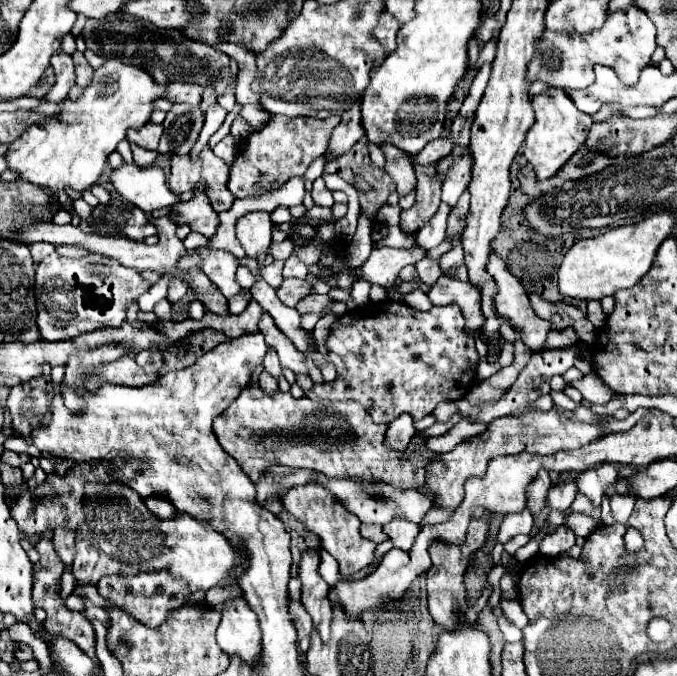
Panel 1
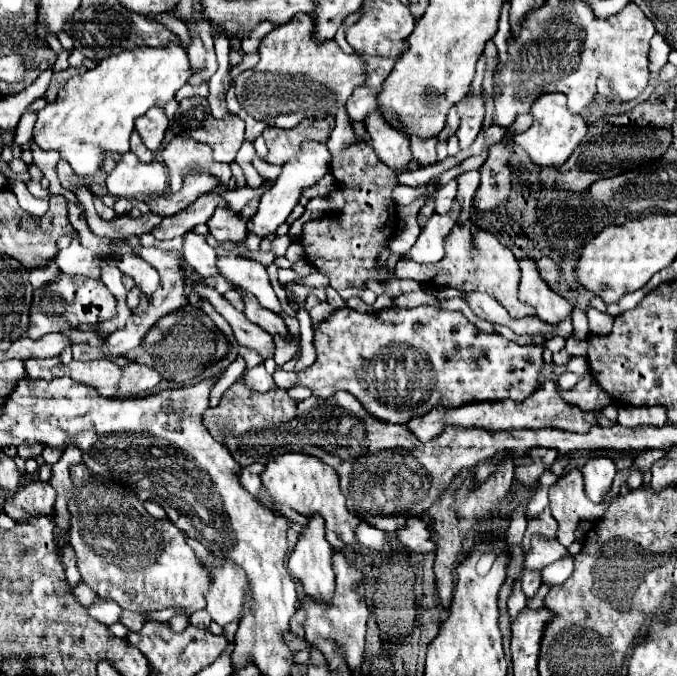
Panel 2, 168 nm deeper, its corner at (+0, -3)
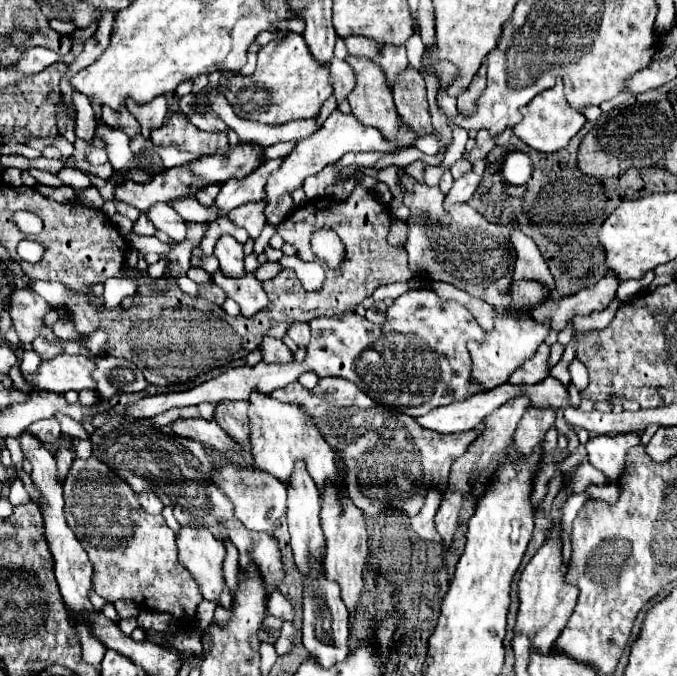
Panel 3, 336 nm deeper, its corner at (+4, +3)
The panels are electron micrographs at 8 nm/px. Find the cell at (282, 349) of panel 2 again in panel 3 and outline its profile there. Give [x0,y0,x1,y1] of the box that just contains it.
[287,324,309,346]

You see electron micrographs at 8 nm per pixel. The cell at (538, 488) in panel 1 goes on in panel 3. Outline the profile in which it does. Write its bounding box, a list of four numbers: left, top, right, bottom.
[513,408,555,456]

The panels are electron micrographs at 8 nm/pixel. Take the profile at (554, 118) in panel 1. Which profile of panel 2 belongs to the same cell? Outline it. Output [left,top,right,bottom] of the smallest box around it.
[513,94,587,166]

